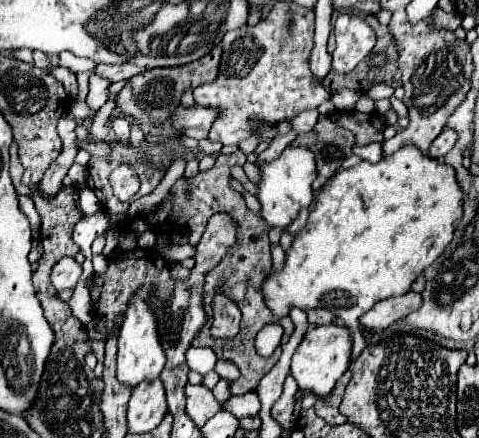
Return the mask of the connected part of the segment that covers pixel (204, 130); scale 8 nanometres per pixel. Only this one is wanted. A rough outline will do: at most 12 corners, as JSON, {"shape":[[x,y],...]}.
{"shape":[[184,109],[172,115],[172,125],[186,137],[208,137],[214,109]]}

